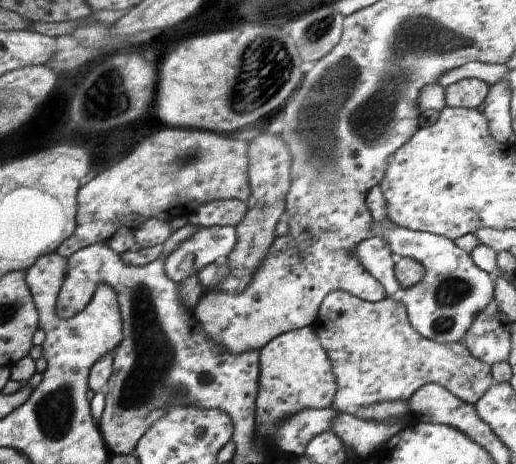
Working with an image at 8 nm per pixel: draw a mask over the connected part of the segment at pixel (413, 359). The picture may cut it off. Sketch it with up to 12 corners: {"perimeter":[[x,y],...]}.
{"perimeter":[[331,290],[311,328],[350,414],[439,384],[475,405],[492,368],[418,334],[391,296]]}

